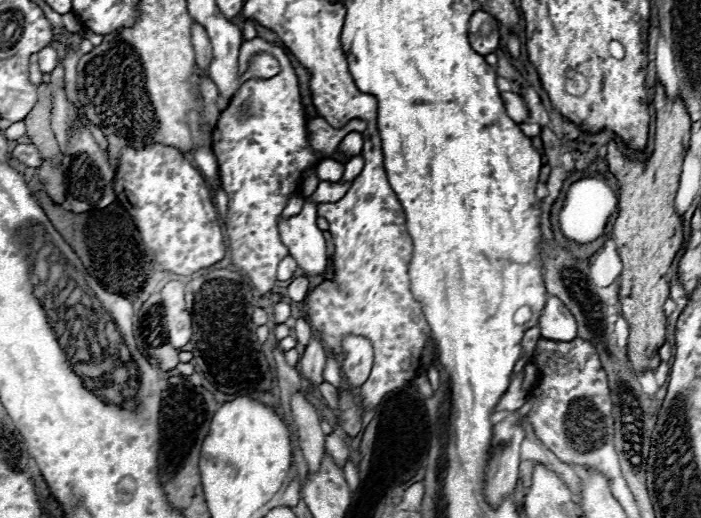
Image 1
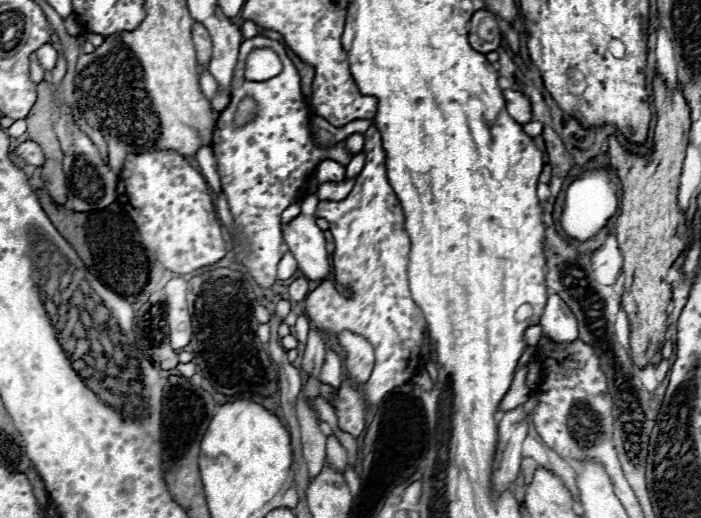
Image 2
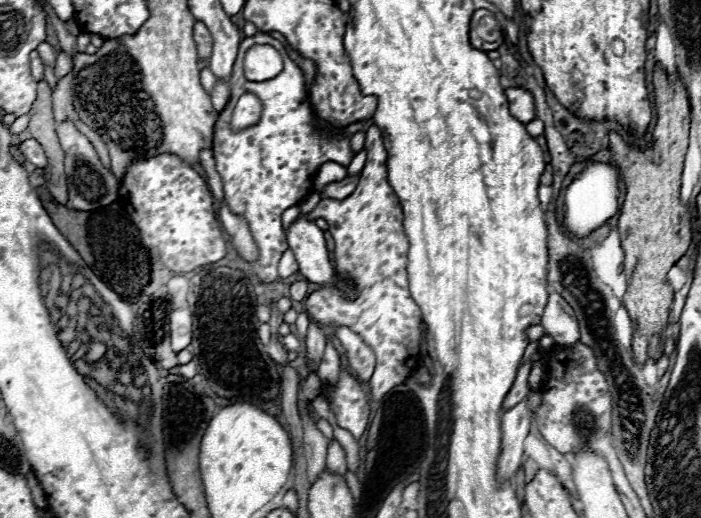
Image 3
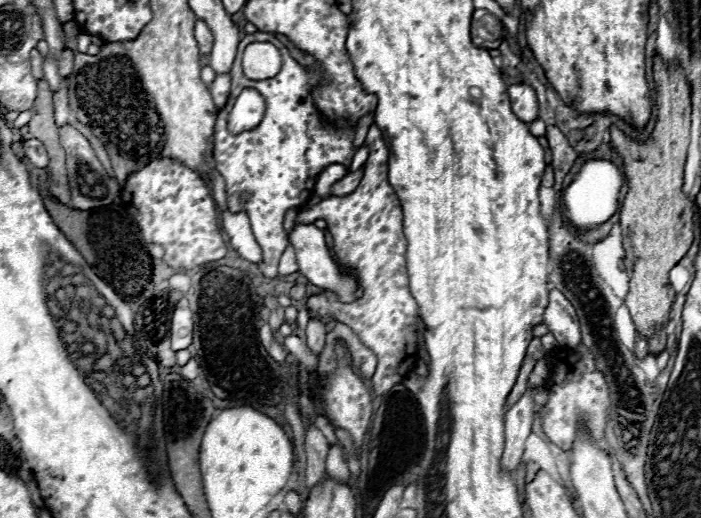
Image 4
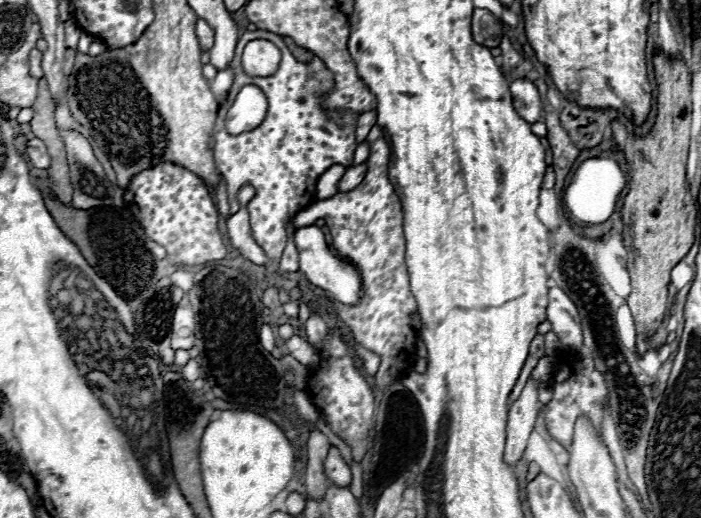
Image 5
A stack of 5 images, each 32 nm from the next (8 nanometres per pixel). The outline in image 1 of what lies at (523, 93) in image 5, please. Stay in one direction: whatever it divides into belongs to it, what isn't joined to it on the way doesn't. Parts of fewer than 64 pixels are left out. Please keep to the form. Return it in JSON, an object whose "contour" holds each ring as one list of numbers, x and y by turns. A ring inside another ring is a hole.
{"contour":[[502,92,500,98,504,100,506,112,508,112,508,116,510,116,514,122,520,124,520,122,524,122,524,120,528,118,528,108,526,108,524,100,522,100,518,94,514,94,514,92]]}

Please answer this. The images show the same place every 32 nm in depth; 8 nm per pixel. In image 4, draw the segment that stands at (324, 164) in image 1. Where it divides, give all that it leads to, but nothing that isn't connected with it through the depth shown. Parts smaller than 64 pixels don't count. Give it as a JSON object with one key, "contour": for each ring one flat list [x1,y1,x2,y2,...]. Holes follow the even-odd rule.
{"contour":[[332,164,332,166,326,166,318,178,316,178,316,194,320,198,326,198,328,192,330,192,330,186,334,182,338,182,340,178,344,178,344,174,348,174,348,168,346,166,340,166,340,164]]}

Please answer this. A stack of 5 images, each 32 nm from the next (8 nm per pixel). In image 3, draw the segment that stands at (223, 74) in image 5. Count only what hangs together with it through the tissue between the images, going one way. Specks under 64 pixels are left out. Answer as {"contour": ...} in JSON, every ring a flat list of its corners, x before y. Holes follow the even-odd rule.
{"contour":[[217,80,216,86,212,93,213,107,217,112,221,112,228,102,229,84,223,80]]}

